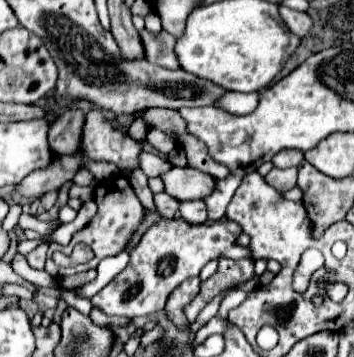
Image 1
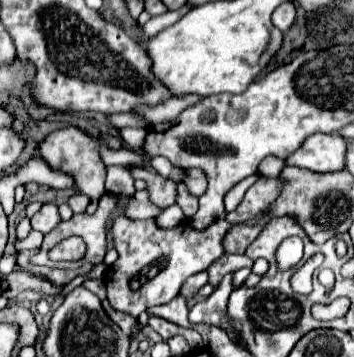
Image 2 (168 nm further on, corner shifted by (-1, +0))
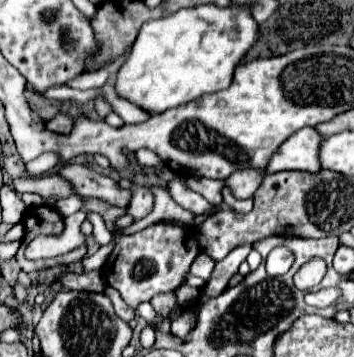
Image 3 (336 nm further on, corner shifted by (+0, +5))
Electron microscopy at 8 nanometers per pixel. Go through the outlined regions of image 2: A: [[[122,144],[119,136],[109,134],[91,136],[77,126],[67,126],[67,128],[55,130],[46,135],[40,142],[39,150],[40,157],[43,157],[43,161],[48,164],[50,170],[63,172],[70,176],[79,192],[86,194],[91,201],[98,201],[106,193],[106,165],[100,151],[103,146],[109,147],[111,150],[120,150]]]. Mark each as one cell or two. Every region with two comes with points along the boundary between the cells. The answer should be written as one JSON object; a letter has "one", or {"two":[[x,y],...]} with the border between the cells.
{"A":"one"}

